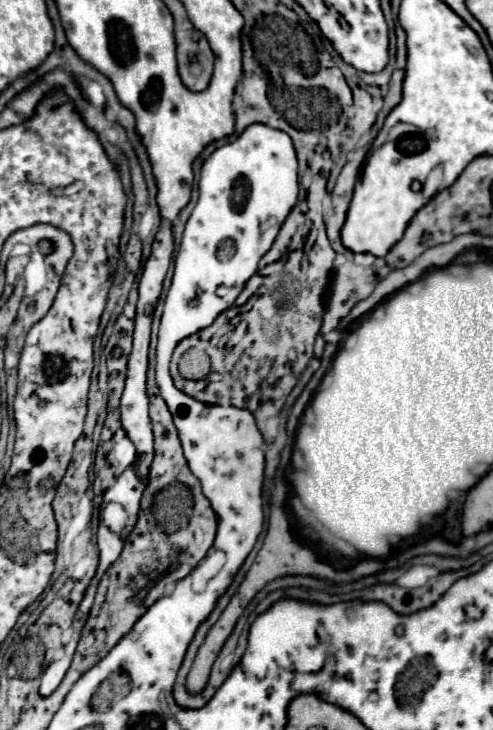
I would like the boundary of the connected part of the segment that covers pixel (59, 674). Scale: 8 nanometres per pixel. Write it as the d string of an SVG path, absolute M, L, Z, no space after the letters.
M67 650L67 656L63 656L61 660L47 666L47 670L45 670L43 678L41 678L41 682L43 682L43 686L39 688L41 696L49 696L49 694L53 694L57 690L57 686L61 684L65 672L69 670L69 664L71 664L71 658L73 658L71 654L73 654L73 650Z

